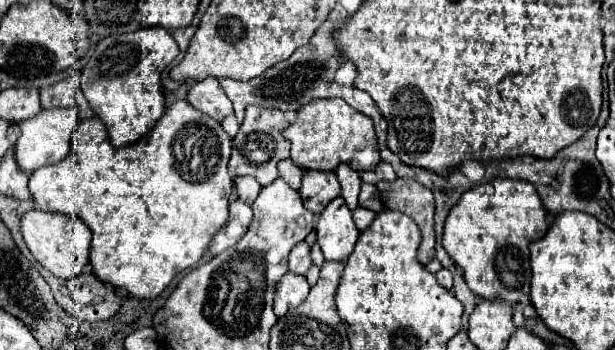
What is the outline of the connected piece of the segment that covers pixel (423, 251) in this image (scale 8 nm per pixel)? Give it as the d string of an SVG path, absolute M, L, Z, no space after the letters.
M396 178L394 182L378 184L382 202L388 210L400 210L410 216L420 232L422 244L418 248L418 262L428 264L434 258L434 196L412 178Z

